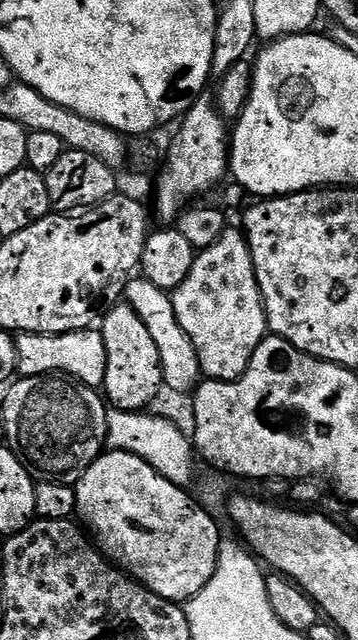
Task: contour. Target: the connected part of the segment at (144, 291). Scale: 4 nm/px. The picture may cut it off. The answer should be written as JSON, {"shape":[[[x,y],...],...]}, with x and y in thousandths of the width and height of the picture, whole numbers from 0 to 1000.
{"shape":[[[377,433],[352,445],[349,472],[363,472],[363,480],[377,486],[383,503],[413,513],[425,533],[436,533],[436,545],[447,545],[453,566],[453,595],[466,606],[486,611],[539,613],[567,591],[559,564],[547,558],[547,539],[525,533],[525,520],[503,514],[503,502],[492,502],[492,483],[478,456],[425,445],[402,433]]]}

